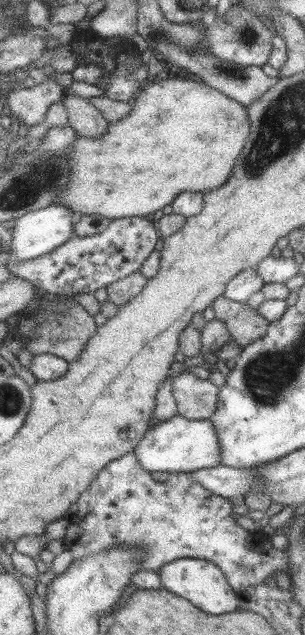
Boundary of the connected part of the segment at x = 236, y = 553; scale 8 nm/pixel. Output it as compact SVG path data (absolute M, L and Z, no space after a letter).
M134 451L122 455L108 463L98 472L95 480L78 498L79 510L69 516L64 544L73 561L83 560L95 553L107 551L115 545L125 547L139 547L145 551L140 555L142 567L145 570L157 572L163 565L173 561L190 558L203 559L217 565L224 572L225 577L236 592L242 592L249 586L256 586L270 577L273 572L288 574L288 553L286 550L275 549L271 538L260 531L257 535L240 527L231 517L236 508L230 504L229 499L214 495L189 472L169 474L165 482L155 481L148 471L142 469Z

